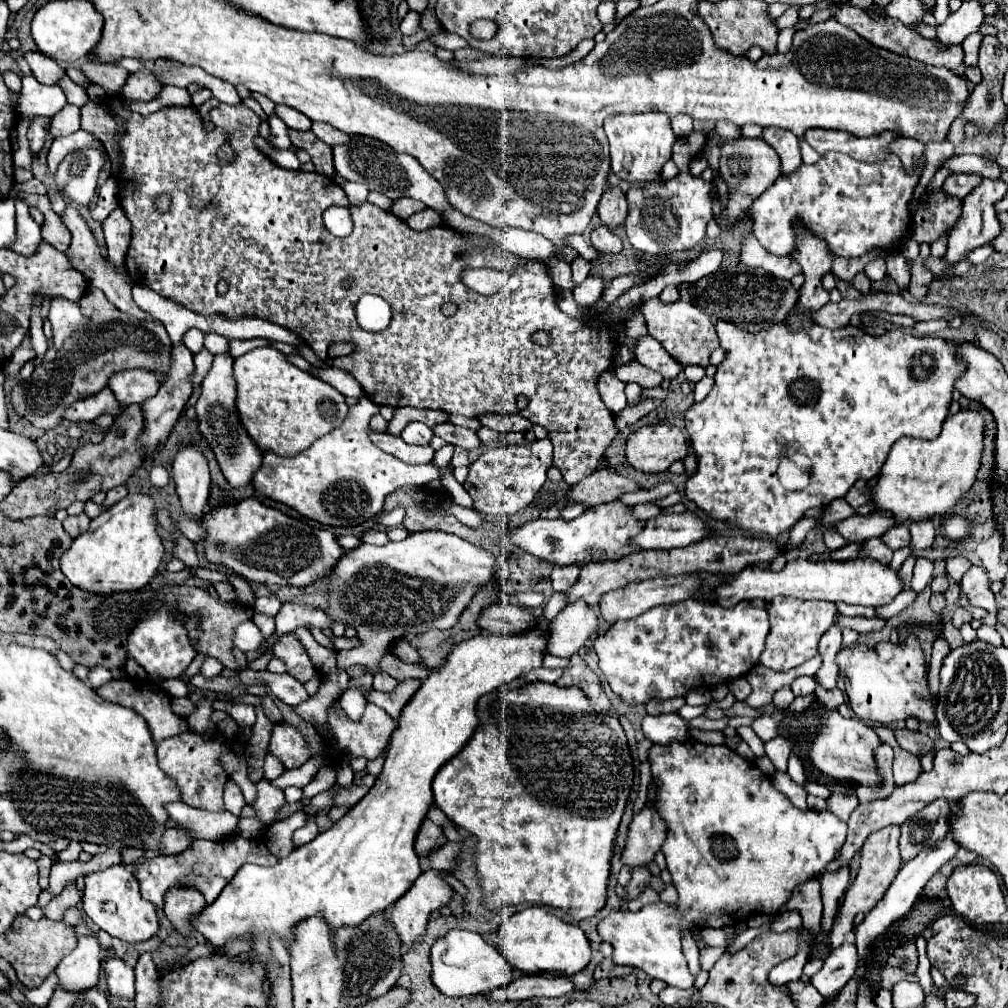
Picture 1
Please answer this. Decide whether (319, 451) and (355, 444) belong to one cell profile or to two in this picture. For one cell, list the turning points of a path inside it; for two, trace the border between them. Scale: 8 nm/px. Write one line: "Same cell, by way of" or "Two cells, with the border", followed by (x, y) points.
Same cell, by way of (337, 446)

